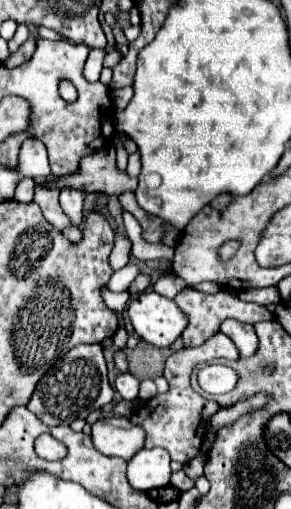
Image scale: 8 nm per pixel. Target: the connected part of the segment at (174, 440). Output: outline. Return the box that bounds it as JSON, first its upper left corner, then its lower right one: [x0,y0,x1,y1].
[131,333,239,463]

